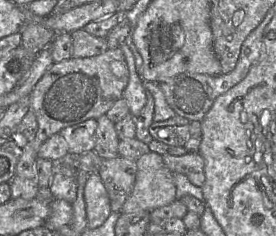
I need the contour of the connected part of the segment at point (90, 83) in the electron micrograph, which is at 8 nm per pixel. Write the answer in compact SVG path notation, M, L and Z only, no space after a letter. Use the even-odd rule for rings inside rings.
M121 48L107 49L104 53L85 58L71 57L53 63L30 93L30 109L35 114L38 129L35 137L22 147L16 165L16 175L36 180L35 162L40 146L53 134L88 119L106 115L113 104L122 98L129 80L129 71Z

